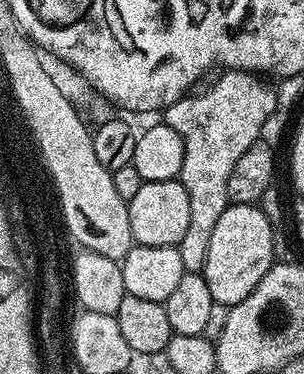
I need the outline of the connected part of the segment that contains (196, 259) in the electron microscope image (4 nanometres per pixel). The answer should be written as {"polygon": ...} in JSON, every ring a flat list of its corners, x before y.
{"polygon":[[225,70,222,78,217,78,202,94,190,92,180,98,175,104,164,107,164,125,175,128,183,140,183,168,179,180,183,188,187,188,187,197,191,203,191,220,187,223,187,232,178,244,179,257,183,259,183,268,186,272,204,271,207,260,207,244,211,244,215,224,219,216,231,205,227,196,227,180,231,180,231,172,235,163,251,144,260,139,260,129,267,118,277,113,277,91,268,86,264,77,258,76,248,70]]}

